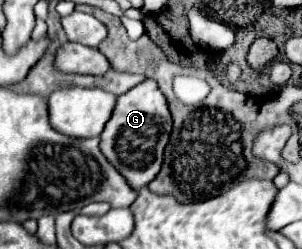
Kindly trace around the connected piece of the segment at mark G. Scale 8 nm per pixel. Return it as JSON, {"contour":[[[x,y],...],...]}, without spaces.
{"contour":[[[145,80],[117,98],[113,116],[101,132],[101,152],[127,178],[127,182],[139,190],[147,186],[161,170],[171,128],[173,118],[163,92],[155,80]]]}

